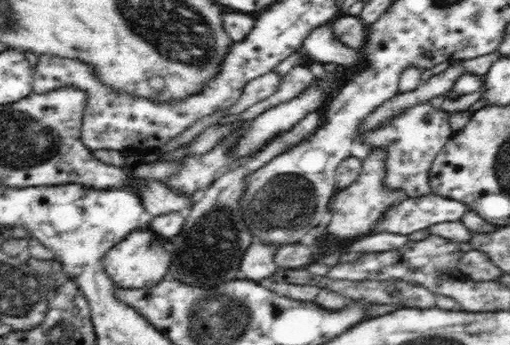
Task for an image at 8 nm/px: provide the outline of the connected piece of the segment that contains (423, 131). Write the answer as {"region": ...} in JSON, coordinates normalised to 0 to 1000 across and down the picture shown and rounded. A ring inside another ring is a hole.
{"region":[[[829,296],[784,322],[784,333],[769,339],[757,357],[745,357],[741,374],[704,391],[700,406],[720,420],[725,438],[733,429],[757,435],[759,507],[753,530],[761,545],[788,548],[796,565],[812,574],[847,562],[839,530],[843,478],[892,386],[878,362],[880,339],[876,322],[847,310],[843,296]]]}

